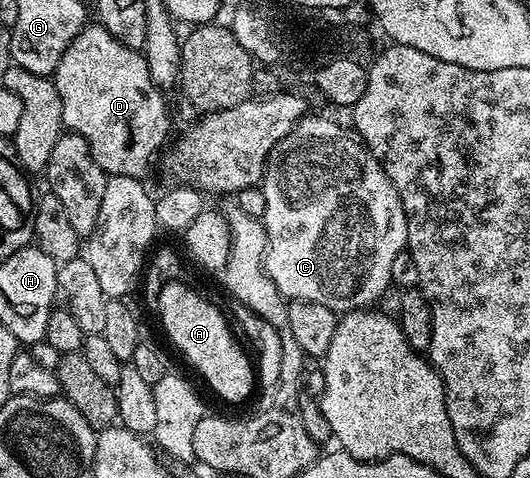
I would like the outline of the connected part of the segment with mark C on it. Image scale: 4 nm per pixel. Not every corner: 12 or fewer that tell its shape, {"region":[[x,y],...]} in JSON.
{"region":[[318,115],[271,149],[265,271],[373,308],[407,250],[400,193]]}

